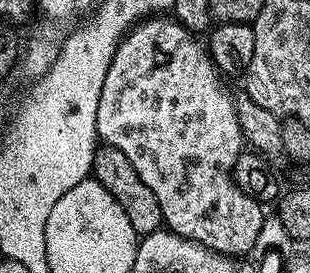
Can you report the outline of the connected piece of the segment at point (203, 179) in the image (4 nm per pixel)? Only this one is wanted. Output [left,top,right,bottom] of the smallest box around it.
[96,16,266,256]

